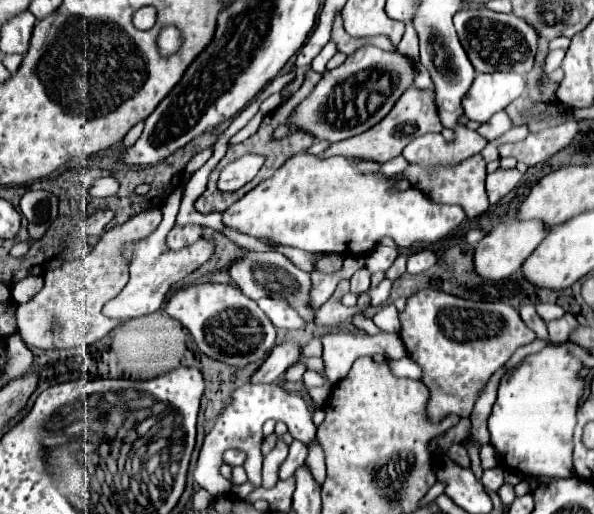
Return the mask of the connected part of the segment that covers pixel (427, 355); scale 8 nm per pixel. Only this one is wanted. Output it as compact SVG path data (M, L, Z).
M422 289L422 291L410 295L406 301L406 309L402 313L398 313L398 319L400 319L398 335L406 347L406 353L412 361L416 361L420 365L422 381L430 389L432 399L428 403L428 413L432 419L442 419L448 413L456 413L460 417L470 417L472 407L474 407L478 395L482 393L482 389L486 387L488 379L492 377L492 373L498 371L512 357L512 353L518 347L528 345L536 339L536 335L532 335L532 331L528 331L528 327L524 327L524 321L520 319L520 315L514 307L500 303L500 301L478 305L476 301L460 299L460 297L448 295L438 289Z

